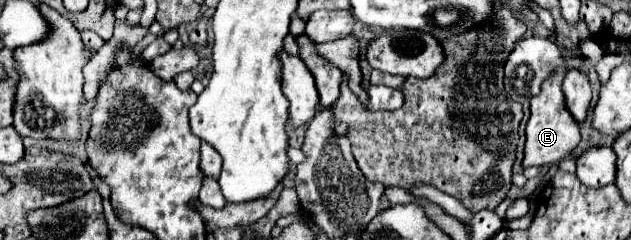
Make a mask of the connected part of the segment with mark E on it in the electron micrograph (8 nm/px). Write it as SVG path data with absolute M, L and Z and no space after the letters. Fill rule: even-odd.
M564 69L556 71L552 77L548 77L542 85L540 95L536 95L530 101L530 119L526 125L526 147L524 147L524 159L522 167L532 167L532 165L554 165L562 161L566 155L572 153L572 149L580 141L580 131L578 123L574 123L572 115L568 109L564 109L564 95L562 95L562 79L564 79Z

